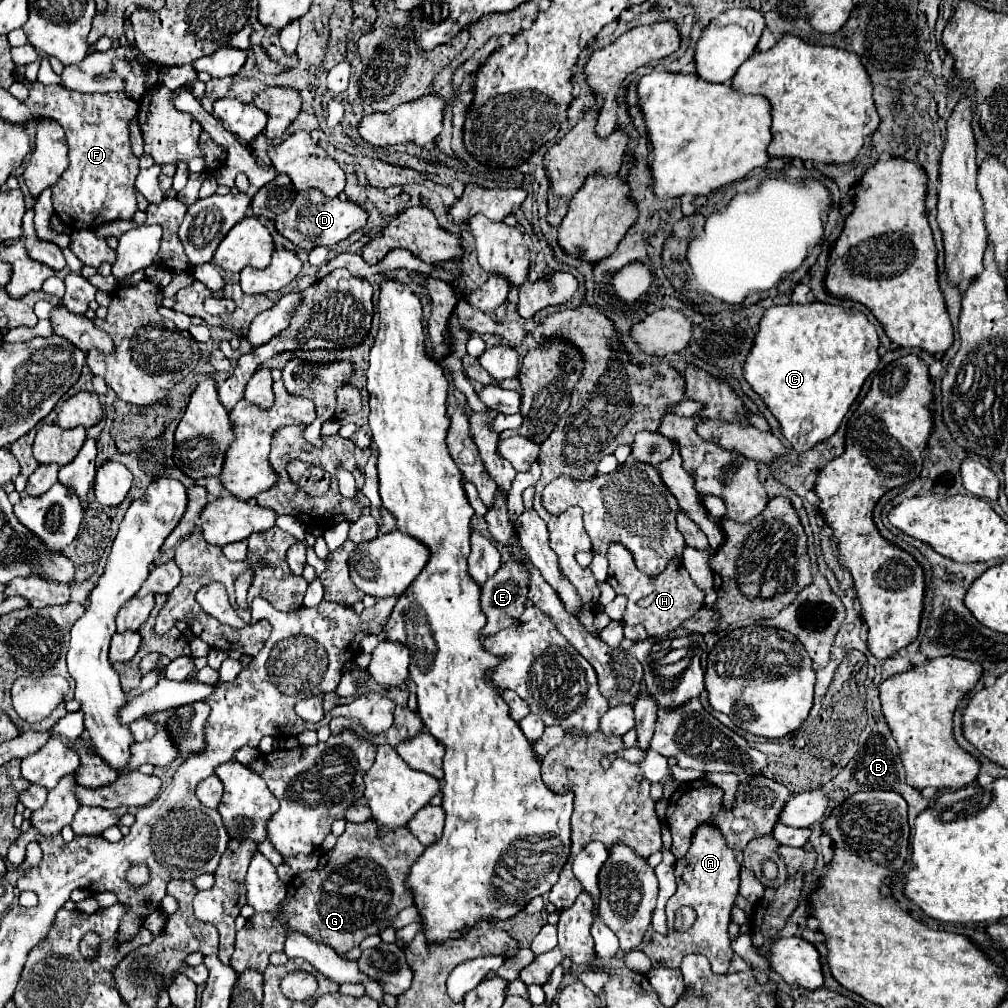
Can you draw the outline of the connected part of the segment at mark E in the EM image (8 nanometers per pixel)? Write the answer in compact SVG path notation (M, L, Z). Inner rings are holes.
M513 555L491 579L485 581L485 585L481 587L481 611L487 617L485 629L481 631L483 637L509 627L521 617L521 613L525 611L523 603L527 601L527 583L529 583L529 577L525 575L525 571L521 571L521 567L517 567L517 563L513 563Z

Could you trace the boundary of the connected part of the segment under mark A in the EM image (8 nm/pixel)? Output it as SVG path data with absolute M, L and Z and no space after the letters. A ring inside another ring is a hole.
M701 825L693 839L691 847L685 857L677 859L675 863L675 879L677 879L677 891L667 901L667 935L653 935L649 945L643 945L643 953L651 959L653 967L671 967L677 969L681 965L681 959L687 953L701 953L711 961L711 969L715 973L727 973L729 961L733 957L733 951L729 947L729 935L727 927L731 921L731 909L733 901L737 897L739 889L739 863L733 855L733 849L725 845L725 839L721 831L713 825ZM689 905L695 911L695 923L689 931L677 931L673 921L679 907Z

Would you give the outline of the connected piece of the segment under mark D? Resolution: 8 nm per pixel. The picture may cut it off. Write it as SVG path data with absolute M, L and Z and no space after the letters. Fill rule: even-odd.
M299 191L295 195L293 205L275 217L275 229L277 233L281 233L285 239L289 239L293 245L311 251L315 247L333 247L339 241L347 239L351 233L355 233L357 229L361 229L367 223L367 213L351 203L351 201L343 201L339 197L335 199L325 199L319 195L319 191Z

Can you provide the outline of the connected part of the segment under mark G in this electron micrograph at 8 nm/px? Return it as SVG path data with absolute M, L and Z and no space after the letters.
M375 821L365 823L347 823L347 829L341 837L337 837L335 847L329 851L329 859L321 859L317 869L311 873L299 873L287 885L285 899L285 921L295 931L301 931L321 943L331 945L339 955L357 947L369 933L377 935L379 929L391 925L391 919L409 905L413 905L413 897L405 889L405 879L409 867L415 859L425 851L425 845L417 843L407 827L397 827L389 835L379 835L379 825Z

